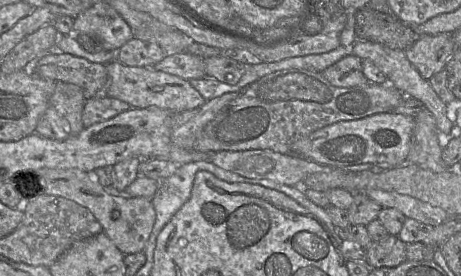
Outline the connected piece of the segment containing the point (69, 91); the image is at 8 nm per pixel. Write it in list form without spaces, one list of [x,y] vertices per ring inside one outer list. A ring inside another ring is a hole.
[[[56,82],[44,114],[39,118],[35,132],[53,140],[66,140],[79,134],[85,127],[82,113],[84,90],[65,82]]]

